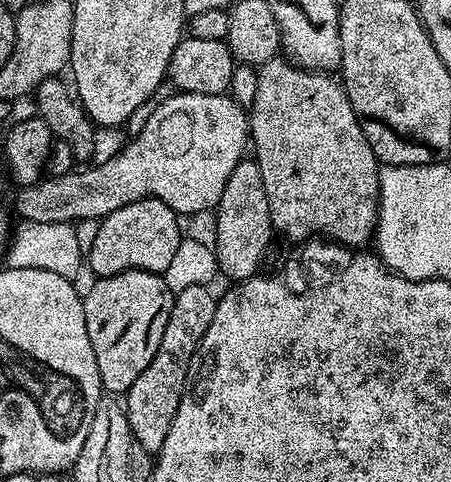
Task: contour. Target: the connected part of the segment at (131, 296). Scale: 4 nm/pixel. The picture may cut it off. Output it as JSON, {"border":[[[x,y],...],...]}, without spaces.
{"border":[[[129,270],[96,279],[96,284],[85,292],[85,330],[89,330],[93,354],[97,354],[97,374],[101,374],[104,393],[127,393],[133,382],[137,382],[141,370],[153,362],[175,301],[173,288],[163,279],[158,272]]]}

